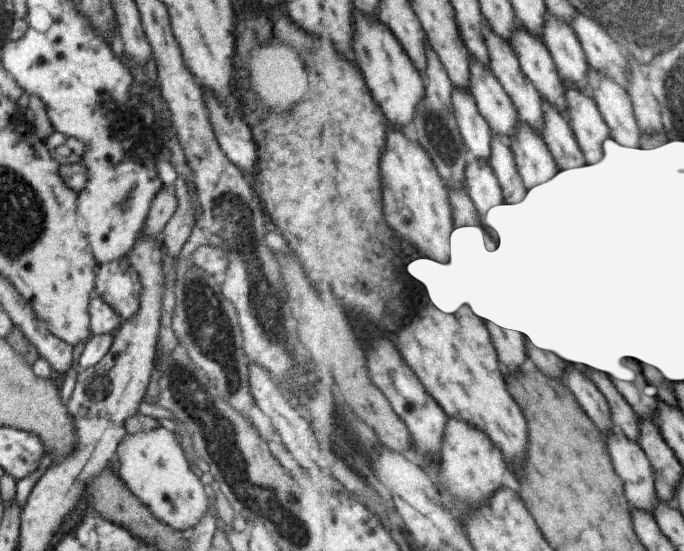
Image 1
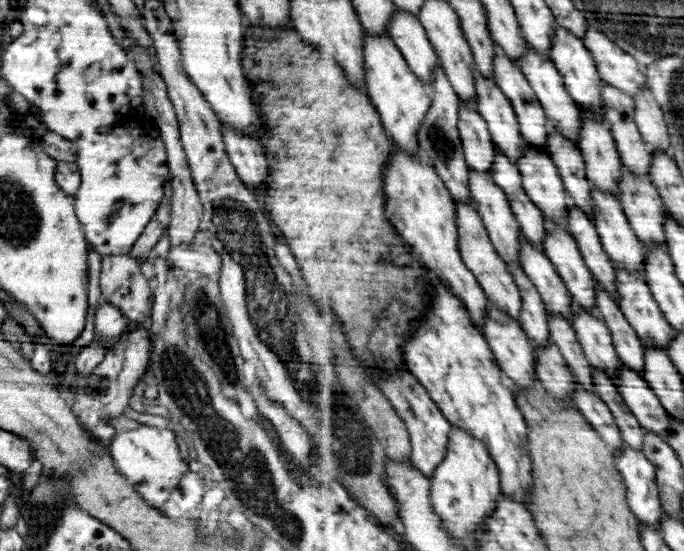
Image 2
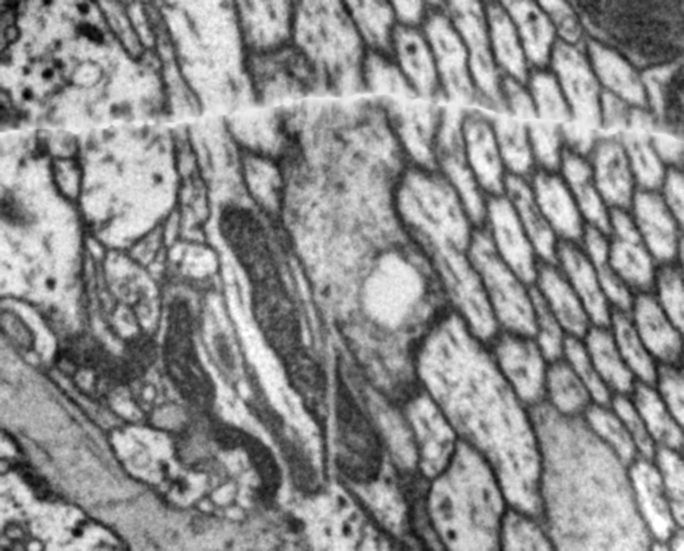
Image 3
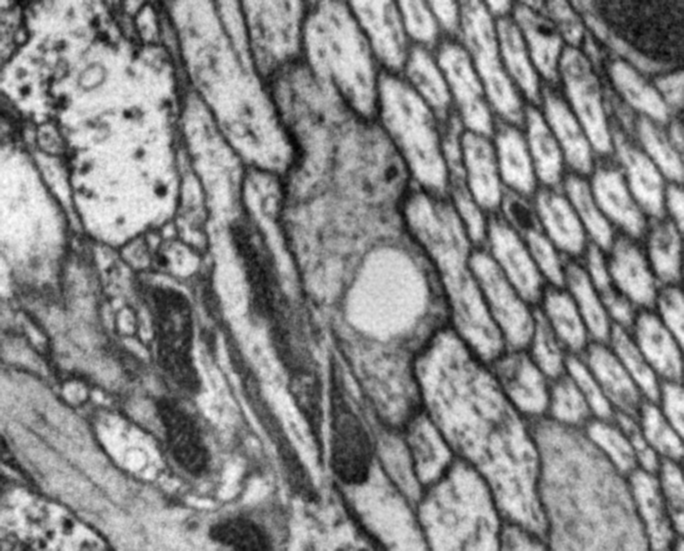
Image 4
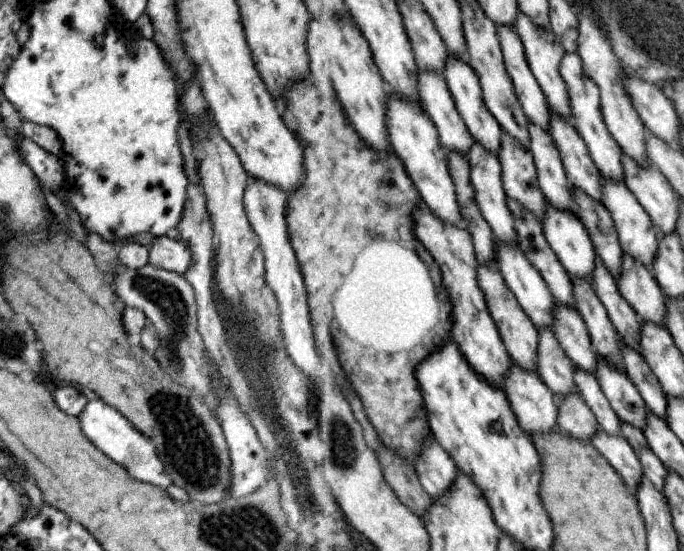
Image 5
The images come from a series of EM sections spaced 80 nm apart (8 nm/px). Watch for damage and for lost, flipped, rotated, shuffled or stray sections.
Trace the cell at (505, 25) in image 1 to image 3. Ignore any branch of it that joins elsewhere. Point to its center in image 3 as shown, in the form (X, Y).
(508, 48)

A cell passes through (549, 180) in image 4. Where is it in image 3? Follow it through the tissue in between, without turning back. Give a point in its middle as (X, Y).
(547, 138)

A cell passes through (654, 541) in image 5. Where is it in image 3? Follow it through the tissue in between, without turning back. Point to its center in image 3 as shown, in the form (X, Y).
(649, 483)

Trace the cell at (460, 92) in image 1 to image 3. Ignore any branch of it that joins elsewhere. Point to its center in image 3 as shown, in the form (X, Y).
(484, 153)

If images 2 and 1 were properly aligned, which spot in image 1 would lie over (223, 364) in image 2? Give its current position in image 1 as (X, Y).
(223, 364)

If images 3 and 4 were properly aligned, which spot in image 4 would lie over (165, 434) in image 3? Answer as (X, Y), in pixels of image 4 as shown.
(159, 434)

